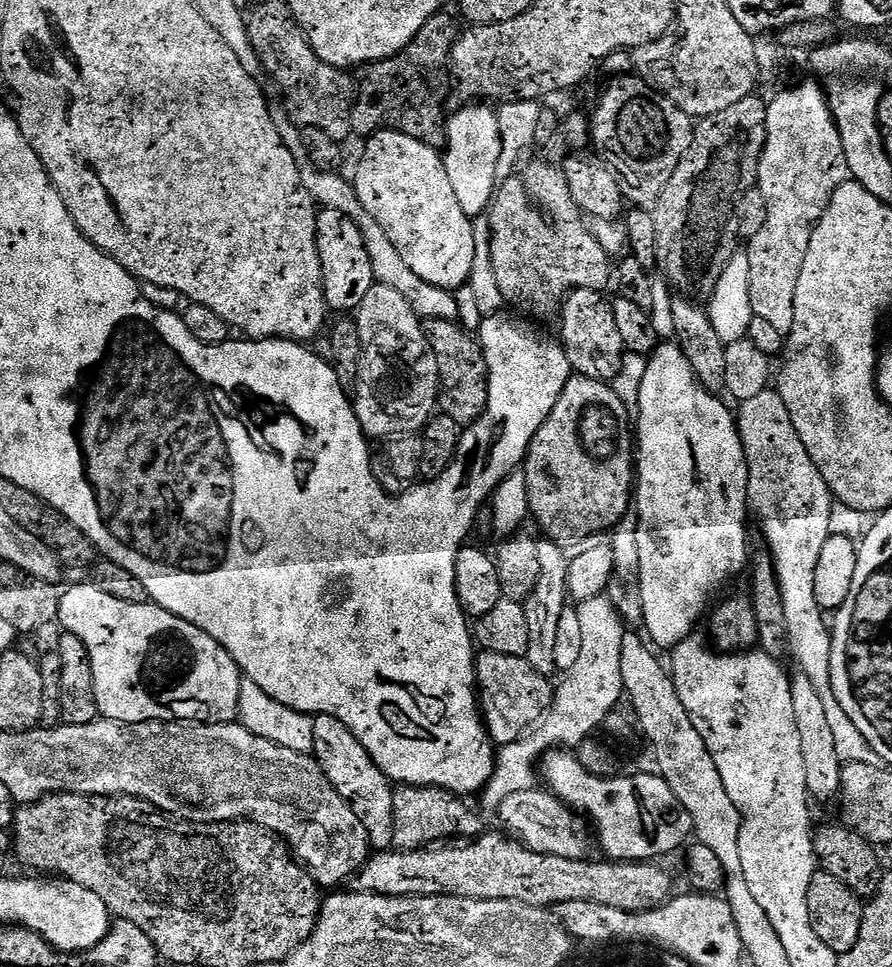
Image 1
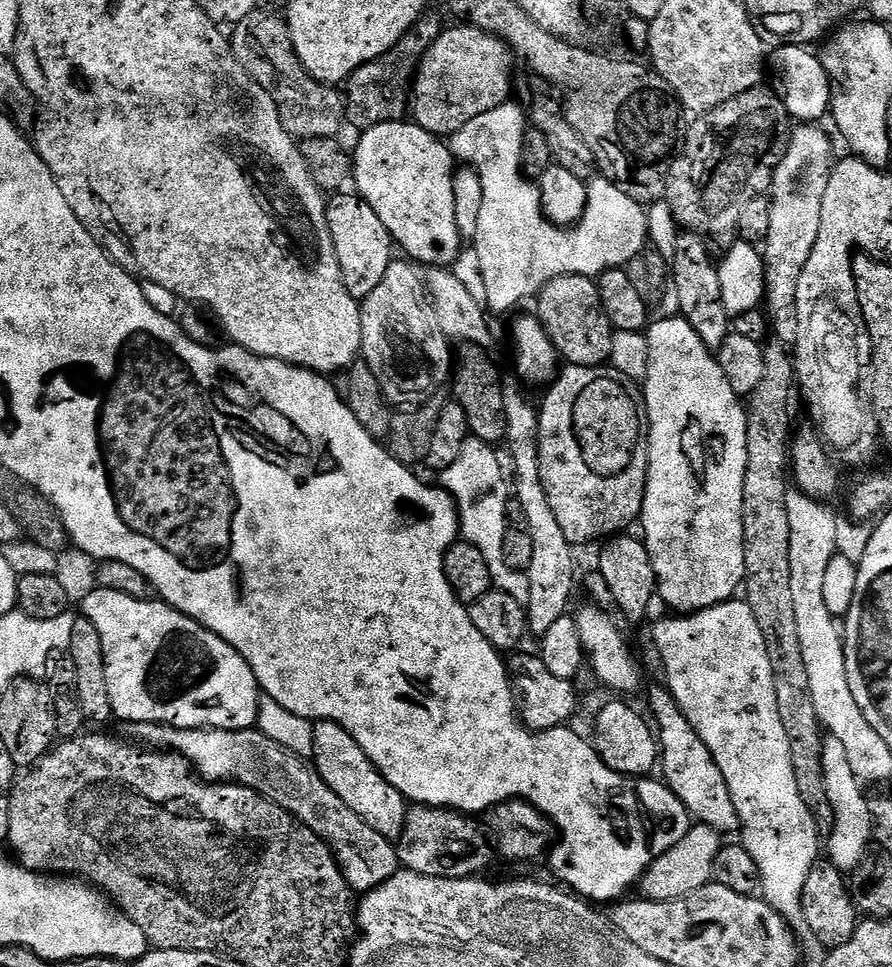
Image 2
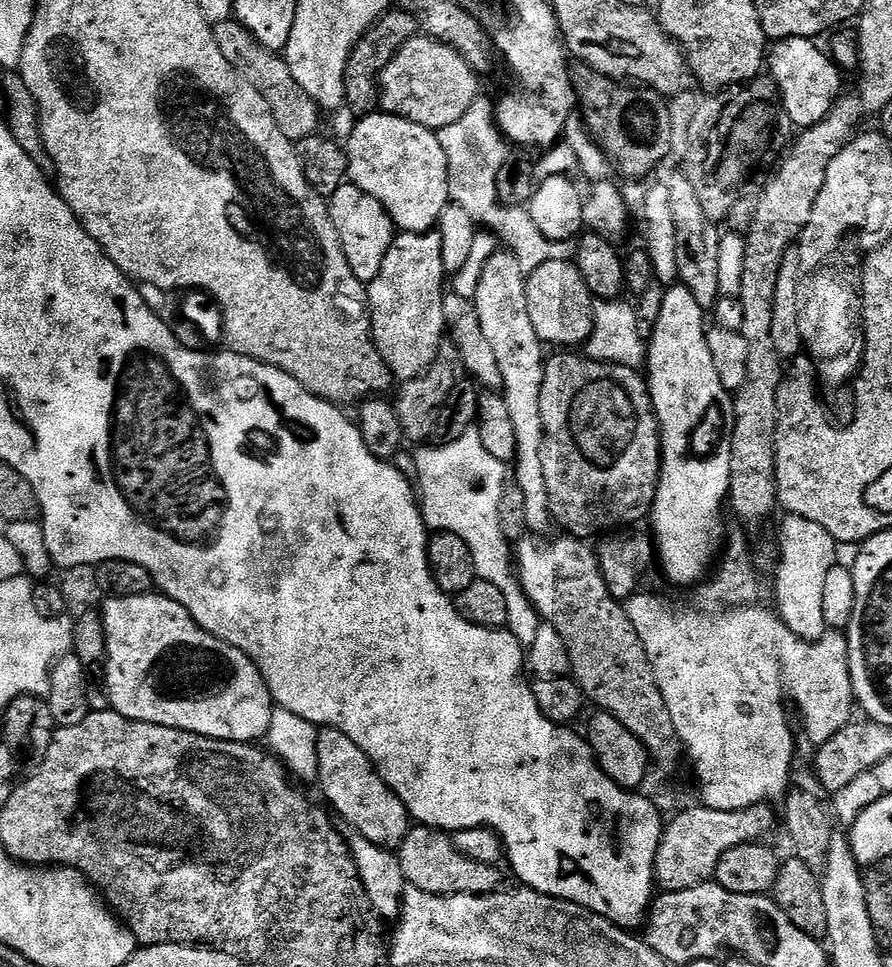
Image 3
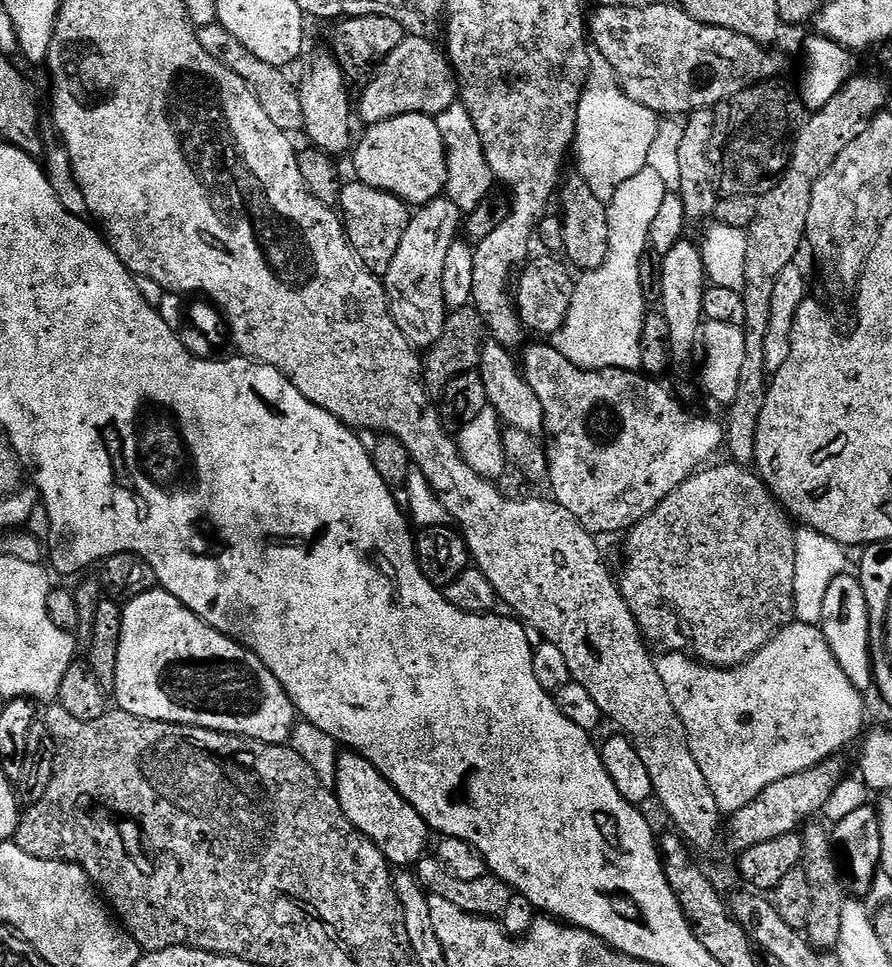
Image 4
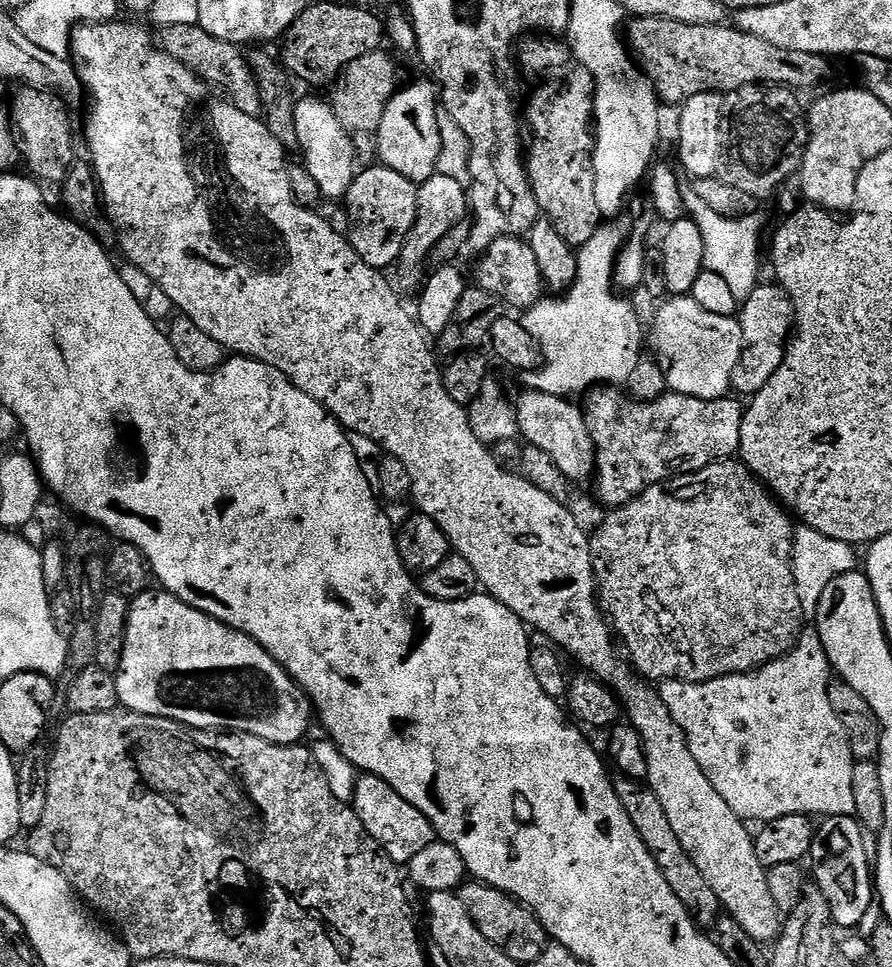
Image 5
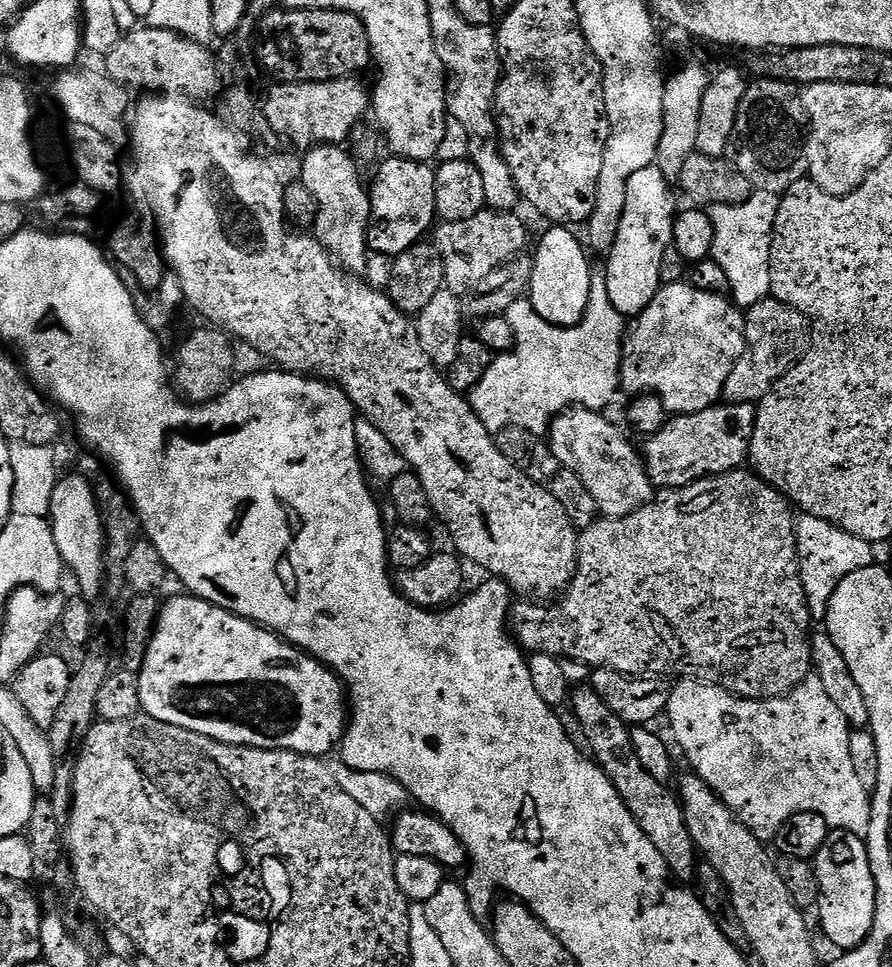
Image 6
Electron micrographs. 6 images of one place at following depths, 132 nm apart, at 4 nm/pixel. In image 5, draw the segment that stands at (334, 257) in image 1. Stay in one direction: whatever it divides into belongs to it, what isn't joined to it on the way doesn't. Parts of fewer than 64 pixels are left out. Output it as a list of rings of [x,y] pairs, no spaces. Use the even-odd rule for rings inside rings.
[[[375,166],[357,171],[356,182],[352,185],[346,204],[352,207],[352,220],[356,223],[356,233],[350,236],[352,249],[362,257],[372,268],[388,270],[392,263],[399,261],[404,255],[404,248],[408,245],[412,235],[412,227],[416,225],[418,214],[418,200],[420,189],[410,178],[398,174],[398,170],[390,170],[383,166]]]

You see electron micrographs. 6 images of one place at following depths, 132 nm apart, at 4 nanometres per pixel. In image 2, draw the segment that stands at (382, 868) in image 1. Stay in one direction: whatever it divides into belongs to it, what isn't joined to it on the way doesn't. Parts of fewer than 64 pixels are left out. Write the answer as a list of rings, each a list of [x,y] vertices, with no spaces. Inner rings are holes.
[[[697,823],[689,827],[688,833],[666,854],[655,857],[648,871],[638,881],[639,895],[645,900],[654,902],[670,902],[678,898],[686,898],[686,894],[694,894],[702,886],[712,883],[714,858],[718,858],[718,850],[722,847],[721,833],[708,825]]]

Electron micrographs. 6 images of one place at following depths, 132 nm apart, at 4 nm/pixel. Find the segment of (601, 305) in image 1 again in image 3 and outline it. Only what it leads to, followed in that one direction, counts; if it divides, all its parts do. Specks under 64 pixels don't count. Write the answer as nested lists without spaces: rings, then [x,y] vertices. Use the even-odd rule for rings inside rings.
[[[551,260],[527,273],[526,306],[530,306],[530,322],[545,345],[561,344],[561,349],[572,350],[575,344],[587,345],[592,337],[596,325],[594,297],[572,260]]]

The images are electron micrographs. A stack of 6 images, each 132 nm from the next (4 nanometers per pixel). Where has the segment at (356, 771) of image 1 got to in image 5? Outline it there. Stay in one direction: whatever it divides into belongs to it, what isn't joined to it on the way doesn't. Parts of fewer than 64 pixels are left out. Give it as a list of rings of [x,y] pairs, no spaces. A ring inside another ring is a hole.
[[[364,774],[357,779],[354,807],[362,826],[366,826],[370,838],[378,842],[381,850],[397,866],[407,866],[416,854],[426,850],[426,846],[430,846],[437,839],[437,834],[426,814],[410,806],[410,802],[406,802],[406,798],[402,798],[402,794],[394,790],[394,786],[390,786],[377,776]]]

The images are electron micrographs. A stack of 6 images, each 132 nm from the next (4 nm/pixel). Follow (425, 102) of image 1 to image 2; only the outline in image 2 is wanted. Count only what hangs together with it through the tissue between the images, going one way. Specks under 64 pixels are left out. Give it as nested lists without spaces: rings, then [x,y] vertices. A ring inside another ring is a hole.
[[[429,10],[414,22],[412,29],[394,45],[390,52],[378,59],[362,65],[346,81],[346,120],[356,130],[373,128],[379,124],[389,124],[392,120],[403,121],[410,108],[410,93],[416,79],[416,69],[420,67],[420,57],[430,50],[430,46],[440,37],[446,27],[440,21],[436,10]]]

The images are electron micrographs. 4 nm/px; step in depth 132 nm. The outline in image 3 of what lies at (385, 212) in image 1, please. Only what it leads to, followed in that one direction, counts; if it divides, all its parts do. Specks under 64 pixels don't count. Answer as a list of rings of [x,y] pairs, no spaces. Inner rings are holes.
[[[377,110],[370,116],[361,116],[355,123],[356,129],[353,130],[348,144],[346,143],[348,180],[366,190],[370,198],[378,198],[378,202],[382,202],[393,225],[400,232],[433,231],[450,203],[446,150],[442,150],[442,142],[438,142],[436,132],[401,116],[390,116],[383,110]]]

